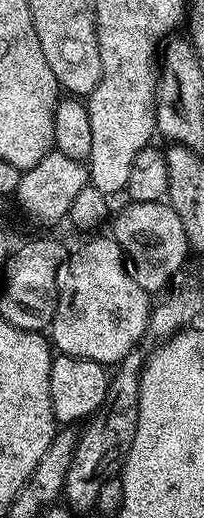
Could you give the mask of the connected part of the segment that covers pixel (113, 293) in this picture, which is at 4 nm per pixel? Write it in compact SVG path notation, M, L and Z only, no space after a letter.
M109 235L93 237L83 242L74 253L72 250L57 268L57 310L51 326L51 341L64 356L91 359L100 365L113 367L142 344L150 312L150 294L139 287L127 268L127 258L121 252L119 243Z

